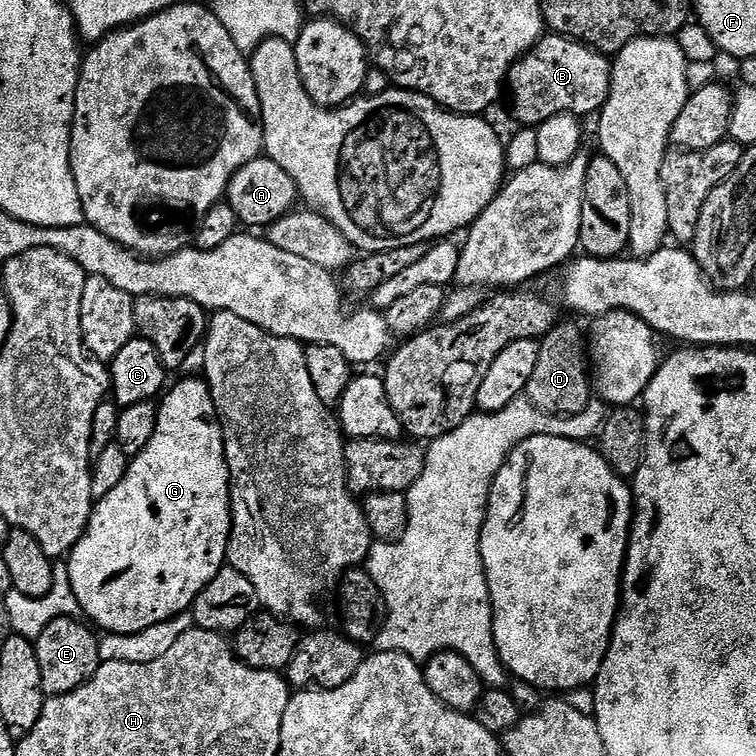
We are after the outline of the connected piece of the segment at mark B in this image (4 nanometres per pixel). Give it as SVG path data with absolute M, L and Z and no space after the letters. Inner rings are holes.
M546 34L508 71L506 92L512 95L512 114L523 127L539 125L559 113L571 112L586 118L605 104L611 88L612 62L609 57L566 36Z

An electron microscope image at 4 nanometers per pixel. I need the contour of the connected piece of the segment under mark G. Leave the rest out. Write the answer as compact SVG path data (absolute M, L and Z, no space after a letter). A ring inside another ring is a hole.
M203 378L180 380L171 388L172 385L163 393L159 401L158 426L154 438L150 438L150 442L137 456L131 457L126 474L122 482L118 482L112 495L107 496L105 500L95 501L92 517L88 519L88 527L85 528L80 541L66 556L70 586L74 590L74 598L78 598L81 613L85 617L88 615L87 619L97 629L104 628L102 630L105 633L132 635L154 626L155 623L166 622L182 612L189 611L196 600L196 595L219 574L228 559L228 539L232 533L232 482L228 475L228 462L224 459L224 429L220 426L220 417L216 414L207 380Z

